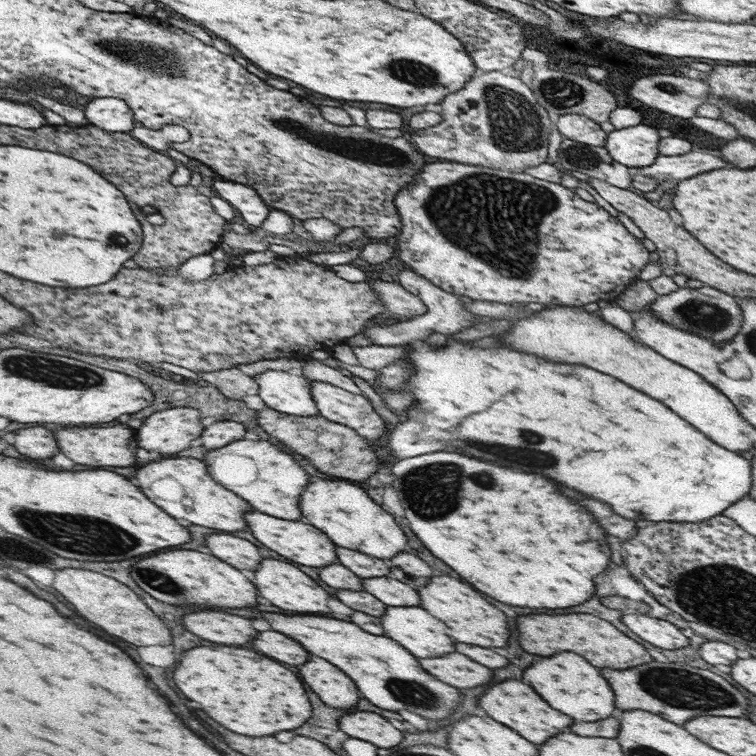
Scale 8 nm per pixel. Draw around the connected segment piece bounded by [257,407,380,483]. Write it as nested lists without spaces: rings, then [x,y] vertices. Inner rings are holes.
[[[267,407],[257,412],[257,421],[268,434],[289,446],[293,452],[302,454],[303,458],[307,458],[319,471],[334,478],[338,476],[338,479],[364,483],[368,476],[376,473],[380,467],[374,449],[363,436],[357,434],[353,428],[332,422],[320,414],[297,417]]]

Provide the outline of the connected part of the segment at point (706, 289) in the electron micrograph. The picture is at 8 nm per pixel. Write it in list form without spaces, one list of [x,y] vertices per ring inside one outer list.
[[[707,285],[695,290],[692,290],[692,288],[678,288],[671,294],[658,296],[649,307],[652,314],[660,320],[676,326],[680,330],[697,334],[696,336],[700,336],[700,338],[708,338],[716,346],[732,340],[742,324],[742,309],[738,307],[736,297]]]

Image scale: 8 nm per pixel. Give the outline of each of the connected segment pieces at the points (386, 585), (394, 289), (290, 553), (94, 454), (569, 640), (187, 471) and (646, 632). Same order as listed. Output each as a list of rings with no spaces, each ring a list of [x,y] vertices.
[[[368,578],[362,580],[366,592],[382,600],[386,606],[418,606],[420,598],[418,592],[412,590],[408,584],[402,584],[394,578]]]
[[[377,279],[372,281],[372,289],[382,301],[387,312],[398,316],[407,316],[410,319],[427,312],[426,304],[421,298],[406,291],[400,283],[382,282]]]
[[[252,512],[248,514],[248,522],[252,522],[252,536],[266,544],[270,550],[278,552],[280,556],[304,564],[304,566],[328,566],[332,562],[336,562],[336,552],[334,552],[334,544],[332,540],[322,532],[319,528],[314,528],[310,524],[304,522],[290,522],[290,520],[282,520],[282,518],[274,518],[268,514],[260,514],[260,512]]]
[[[128,426],[110,428],[64,428],[56,434],[60,438],[60,450],[76,464],[84,466],[132,466],[136,462],[136,434]]]
[[[536,614],[536,616],[520,616],[516,618],[516,628],[518,628],[518,642],[522,650],[538,656],[552,656],[556,652],[576,652],[592,666],[598,668],[616,668],[616,670],[626,670],[632,666],[640,666],[653,660],[648,654],[648,650],[638,644],[636,640],[628,638],[620,630],[616,630],[610,622],[600,620],[590,614],[556,614],[556,616],[546,616],[546,614]]]
[[[166,458],[160,462],[150,462],[136,472],[136,480],[144,490],[148,490],[148,498],[156,502],[156,506],[164,506],[168,514],[176,514],[180,520],[188,520],[190,524],[224,530],[224,532],[236,532],[246,530],[244,514],[250,512],[250,504],[236,496],[234,492],[222,488],[216,484],[202,460],[196,458]]]
[[[626,614],[622,616],[622,622],[642,640],[666,650],[686,648],[690,644],[690,636],[680,627],[651,615]]]

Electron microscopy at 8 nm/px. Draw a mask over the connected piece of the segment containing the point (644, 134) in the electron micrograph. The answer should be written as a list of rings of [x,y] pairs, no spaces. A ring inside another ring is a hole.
[[[645,123],[607,133],[605,147],[614,160],[628,168],[650,166],[659,155],[658,129]]]

